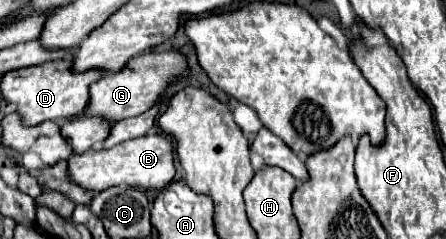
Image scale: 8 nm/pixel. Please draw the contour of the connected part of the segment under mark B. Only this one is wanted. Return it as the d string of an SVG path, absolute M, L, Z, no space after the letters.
M146 134L142 138L126 140L108 150L86 150L86 154L68 158L68 178L90 192L102 192L112 186L162 190L172 182L174 174L174 148L170 138L162 134Z

